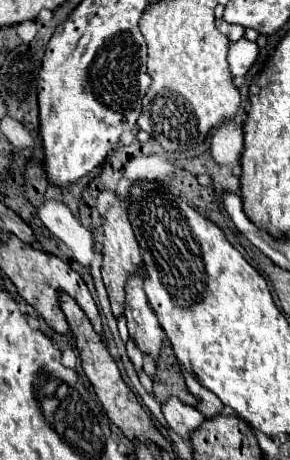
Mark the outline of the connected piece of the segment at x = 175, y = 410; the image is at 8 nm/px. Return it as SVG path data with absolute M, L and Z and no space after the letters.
M168 397L160 407L162 407L166 423L184 439L188 439L192 429L196 429L204 421L202 413L198 413L194 407L182 403L178 397Z

